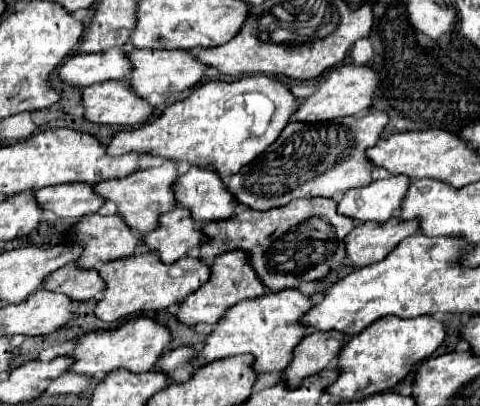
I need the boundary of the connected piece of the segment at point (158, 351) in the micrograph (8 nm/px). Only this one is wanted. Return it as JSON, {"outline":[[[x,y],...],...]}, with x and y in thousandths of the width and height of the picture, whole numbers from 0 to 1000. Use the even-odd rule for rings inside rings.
{"outline":[[[283,778],[242,808],[175,823],[167,833],[167,852],[150,867],[158,897],[146,911],[175,926],[217,926],[242,906],[263,906],[275,916],[308,916],[325,901],[329,882],[350,862],[354,842],[358,842],[358,818],[346,798],[338,798],[325,783]]]}

